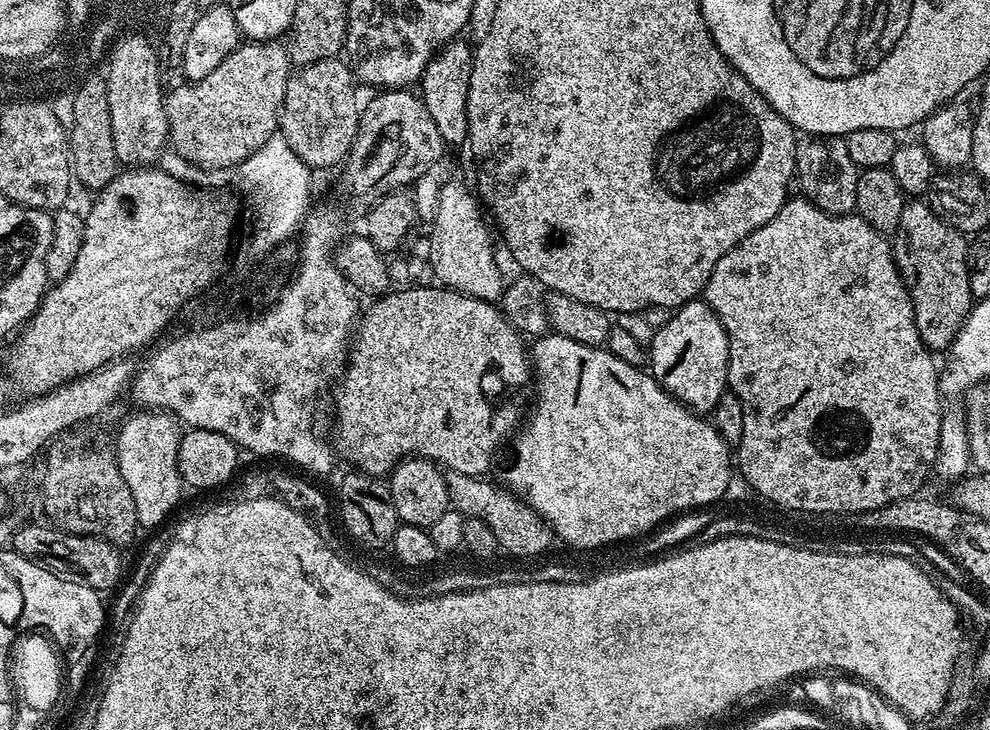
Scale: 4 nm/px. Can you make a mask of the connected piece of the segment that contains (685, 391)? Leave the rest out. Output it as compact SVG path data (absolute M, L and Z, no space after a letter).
M703 299L689 300L675 309L665 325L655 329L655 343L676 344L680 357L658 376L658 383L674 400L697 413L711 413L728 388L728 339L722 322Z

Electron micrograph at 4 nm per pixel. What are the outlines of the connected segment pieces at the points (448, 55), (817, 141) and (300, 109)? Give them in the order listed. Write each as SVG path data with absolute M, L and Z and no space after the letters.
M457 38L451 44L445 44L433 56L418 81L418 92L426 106L426 111L430 113L434 126L438 126L438 134L442 134L445 145L448 146L452 146L452 144L463 145L468 138L466 102L470 94L473 51L473 45L464 38Z
M809 135L796 145L795 183L800 183L803 199L831 216L851 216L856 212L858 178L861 169L850 158L842 136Z
M339 57L322 59L299 67L289 75L278 130L287 140L293 157L307 168L317 170L334 165L337 167L347 159L362 111L355 84L351 67Z

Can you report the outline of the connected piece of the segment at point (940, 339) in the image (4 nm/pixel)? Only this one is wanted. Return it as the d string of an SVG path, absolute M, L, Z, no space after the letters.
M912 198L905 203L900 227L894 233L892 254L900 277L912 293L918 334L936 354L943 348L944 351L951 349L974 305L968 277L968 246L965 233L942 222L923 199Z

